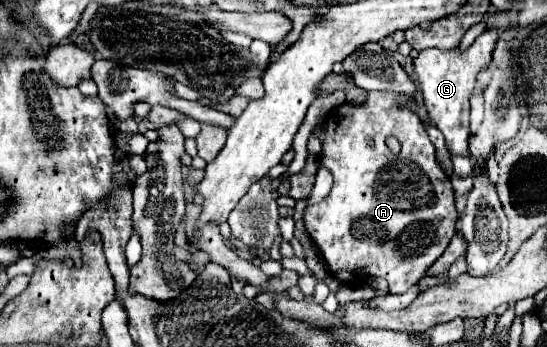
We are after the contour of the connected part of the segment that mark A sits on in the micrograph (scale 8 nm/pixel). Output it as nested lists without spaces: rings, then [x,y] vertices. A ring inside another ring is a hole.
[[[370,92],[364,104],[342,104],[334,108],[334,114],[326,120],[326,140],[322,144],[320,164],[324,164],[332,176],[332,192],[318,204],[304,210],[306,232],[324,256],[328,270],[342,282],[360,282],[368,276],[386,278],[392,294],[402,294],[414,286],[426,270],[440,258],[448,242],[456,234],[456,208],[454,190],[450,178],[440,168],[434,144],[420,118],[404,108],[396,106],[396,92]],[[386,136],[396,136],[402,144],[398,154],[392,154],[386,146]]]

